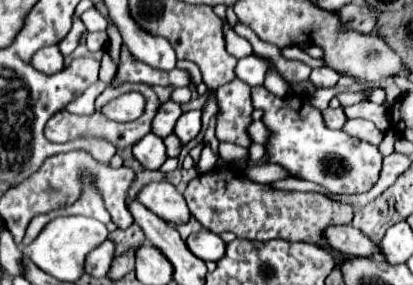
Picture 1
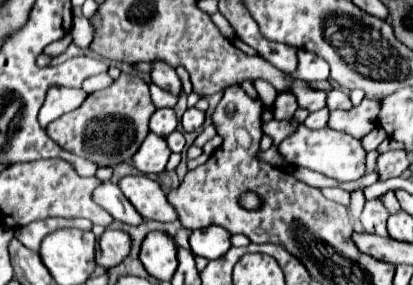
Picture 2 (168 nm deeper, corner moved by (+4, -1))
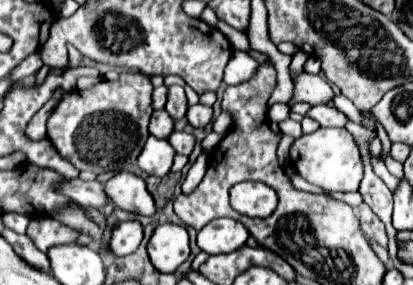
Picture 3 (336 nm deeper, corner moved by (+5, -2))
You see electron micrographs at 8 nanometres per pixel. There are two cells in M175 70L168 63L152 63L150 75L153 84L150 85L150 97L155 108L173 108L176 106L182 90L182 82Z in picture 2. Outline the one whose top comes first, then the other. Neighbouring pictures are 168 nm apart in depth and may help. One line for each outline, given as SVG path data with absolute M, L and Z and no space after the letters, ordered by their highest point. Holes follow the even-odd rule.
M155 62L152 63L152 70L150 72L151 81L157 87L169 91L175 96L179 96L181 89L181 81L175 68L170 67L168 63Z
M154 84L150 85L150 97L153 100L155 108L173 108L178 102L178 96Z

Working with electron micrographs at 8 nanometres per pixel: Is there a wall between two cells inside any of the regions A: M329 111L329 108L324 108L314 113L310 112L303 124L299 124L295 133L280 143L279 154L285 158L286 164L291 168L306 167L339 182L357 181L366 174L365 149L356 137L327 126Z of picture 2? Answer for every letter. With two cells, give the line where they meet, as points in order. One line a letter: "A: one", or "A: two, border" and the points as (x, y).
A: two, border (301, 124), (309, 128), (326, 126)

